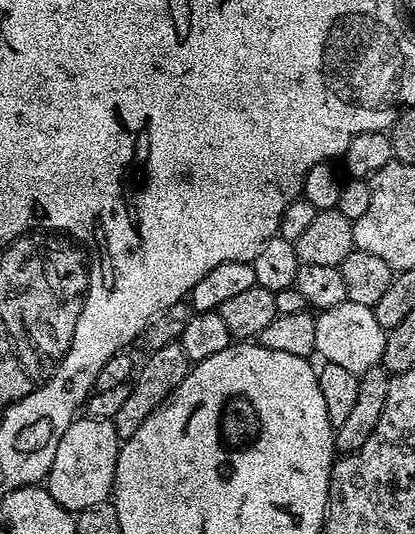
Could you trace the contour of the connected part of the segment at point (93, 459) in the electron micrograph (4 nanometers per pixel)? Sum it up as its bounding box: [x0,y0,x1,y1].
[46,416,122,515]

